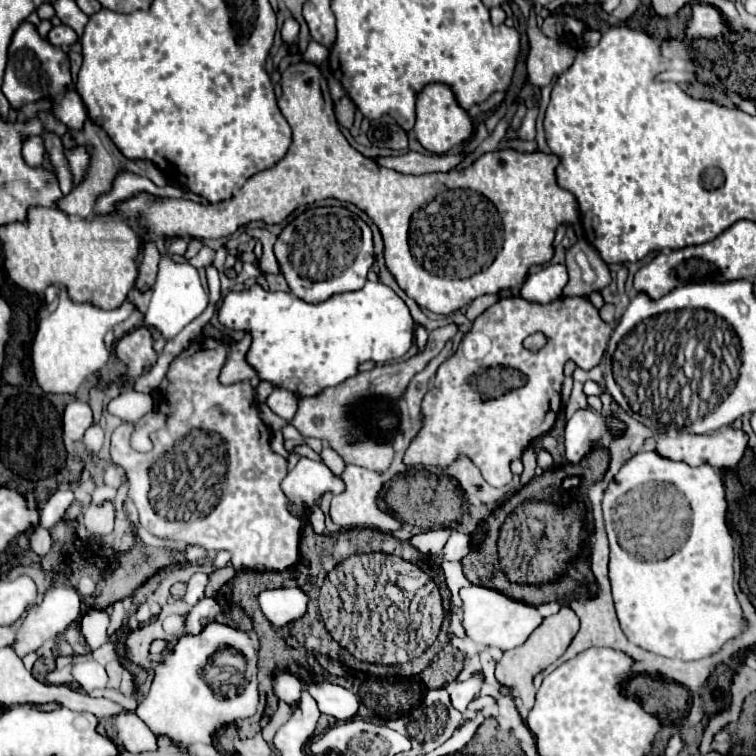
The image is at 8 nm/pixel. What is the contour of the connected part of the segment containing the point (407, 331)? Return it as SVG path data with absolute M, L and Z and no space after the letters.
M368 281L358 291L348 291L326 299L324 303L312 305L298 299L292 293L264 291L254 285L248 291L228 293L218 309L218 319L228 329L244 329L252 335L252 345L246 355L248 363L258 371L260 379L274 383L276 387L292 389L294 393L316 395L324 387L342 383L344 379L356 375L356 367L362 361L392 361L400 359L412 345L414 321L406 303L384 283Z

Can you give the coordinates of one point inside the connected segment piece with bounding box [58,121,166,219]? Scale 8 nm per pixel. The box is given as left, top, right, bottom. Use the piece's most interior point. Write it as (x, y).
(106, 160)

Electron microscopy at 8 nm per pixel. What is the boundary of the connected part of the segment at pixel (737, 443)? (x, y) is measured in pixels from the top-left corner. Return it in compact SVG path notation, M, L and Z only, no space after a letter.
M724 427L718 433L712 435L690 435L690 433L678 433L672 437L660 437L656 441L656 451L672 461L684 461L692 467L698 467L700 463L708 463L710 467L714 467L716 471L732 471L738 461L742 459L744 451L746 451L746 443L748 437L742 429L732 429L732 427Z

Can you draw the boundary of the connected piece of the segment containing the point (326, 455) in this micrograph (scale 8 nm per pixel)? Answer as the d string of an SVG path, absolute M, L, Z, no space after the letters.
M324 443L324 447L322 447L322 451L320 451L320 459L322 459L322 463L332 471L332 473L336 473L336 475L340 475L342 471L344 471L344 461L338 457L338 453L328 445L328 443Z

